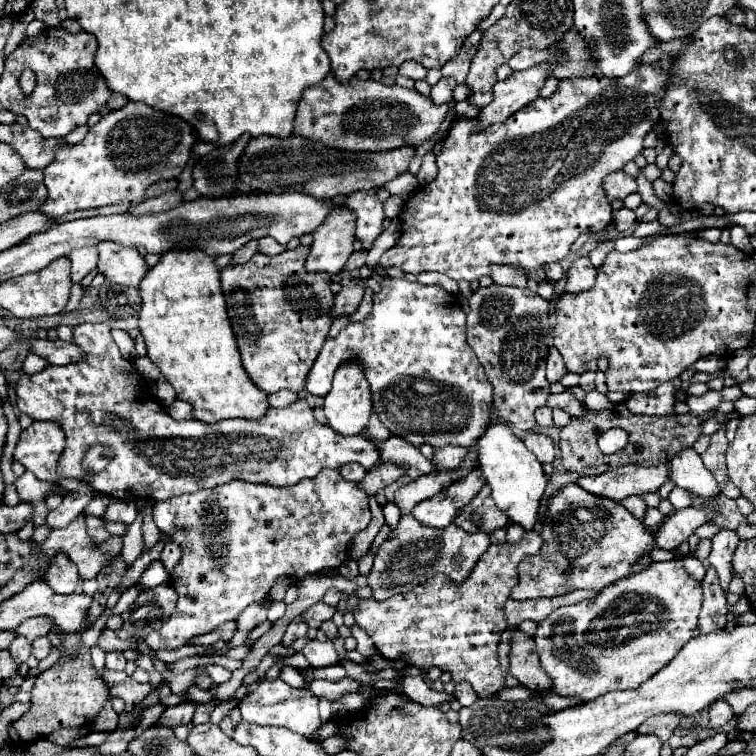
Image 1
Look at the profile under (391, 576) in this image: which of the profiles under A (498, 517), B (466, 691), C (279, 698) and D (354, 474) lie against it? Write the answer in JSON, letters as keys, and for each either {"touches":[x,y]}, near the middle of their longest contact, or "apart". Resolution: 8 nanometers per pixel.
{"A":{"touches":[467,531]},"B":"apart","C":"apart","D":"apart"}

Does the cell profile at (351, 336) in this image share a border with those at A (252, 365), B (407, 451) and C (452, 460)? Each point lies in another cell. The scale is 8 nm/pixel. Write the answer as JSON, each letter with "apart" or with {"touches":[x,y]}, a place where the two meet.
{"A":{"touches":[314,362]},"B":{"touches":[405,440]},"C":{"touches":[452,445]}}

